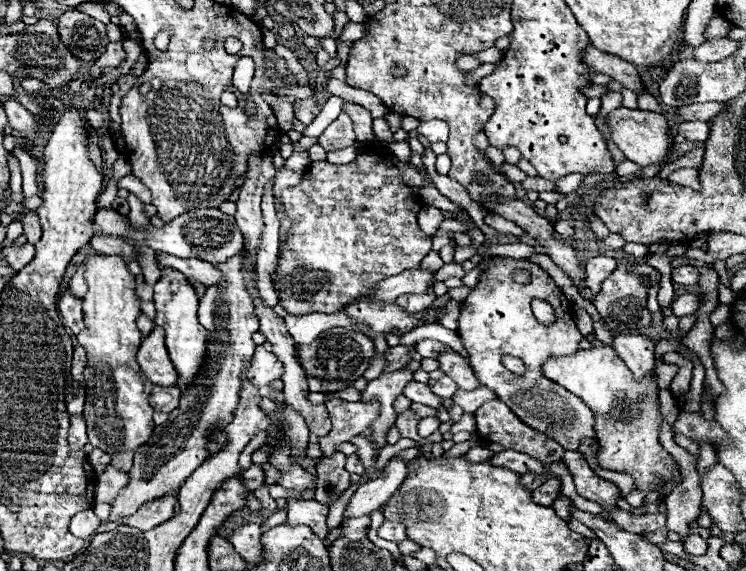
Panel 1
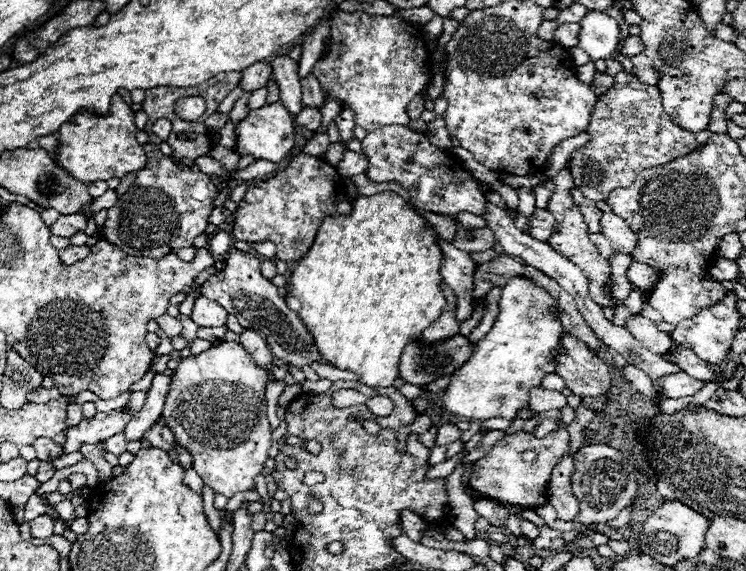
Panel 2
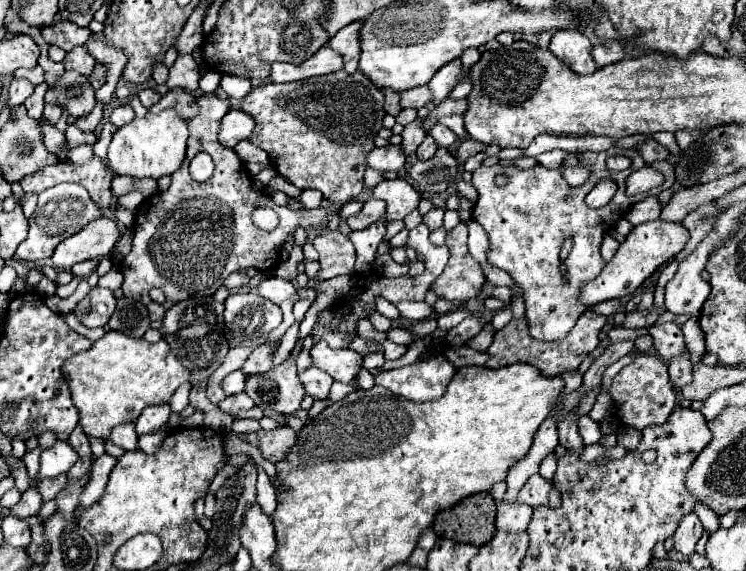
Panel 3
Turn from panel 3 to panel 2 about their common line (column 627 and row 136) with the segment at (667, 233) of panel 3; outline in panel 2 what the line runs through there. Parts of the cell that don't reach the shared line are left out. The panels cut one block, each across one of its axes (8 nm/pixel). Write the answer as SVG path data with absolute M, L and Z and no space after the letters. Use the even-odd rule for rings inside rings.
M280 102L266 104L258 110L250 110L250 114L238 124L236 128L236 152L238 154L252 154L258 160L270 160L270 162L282 162L290 150L294 148L296 138L296 126L294 116L282 106Z

